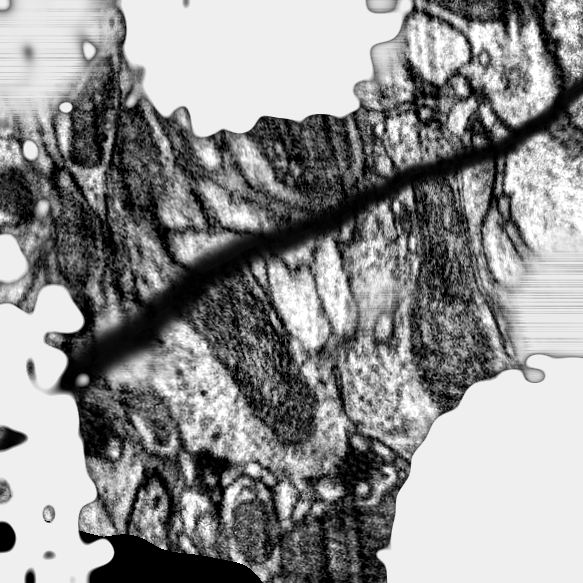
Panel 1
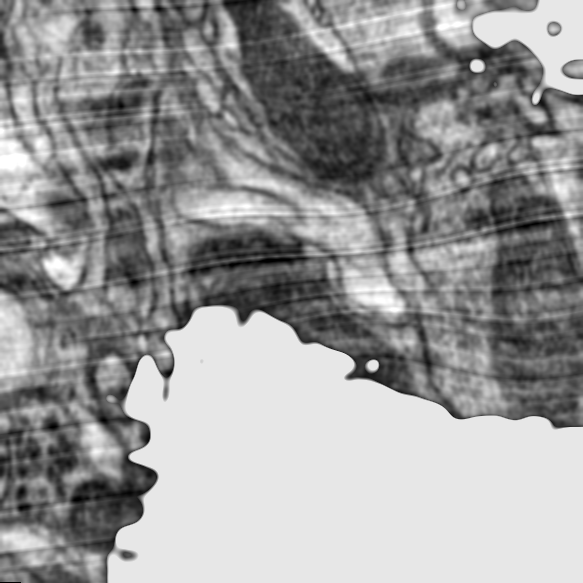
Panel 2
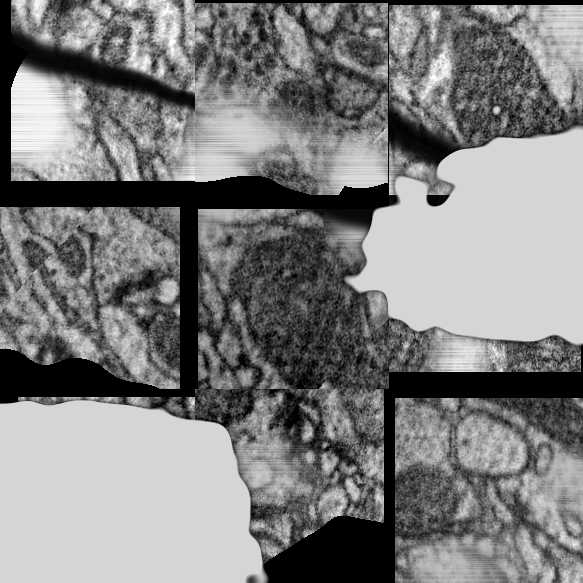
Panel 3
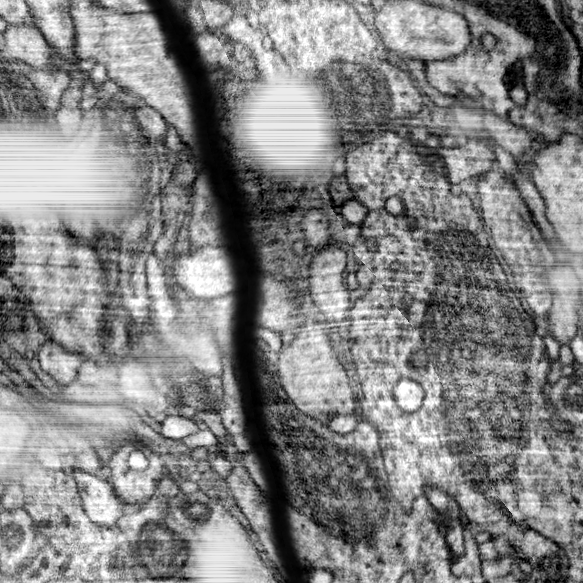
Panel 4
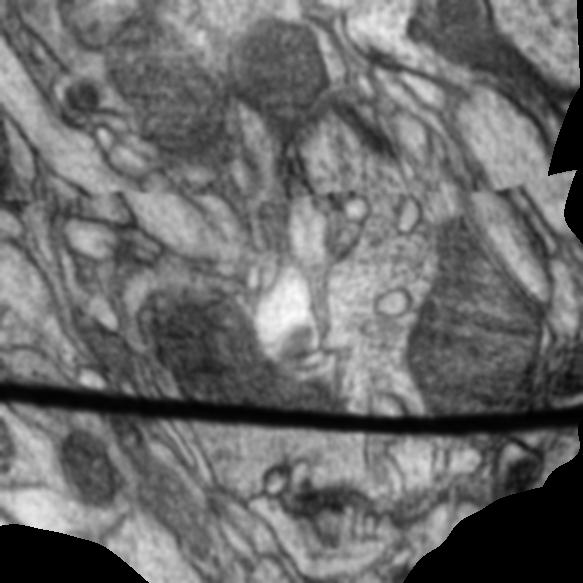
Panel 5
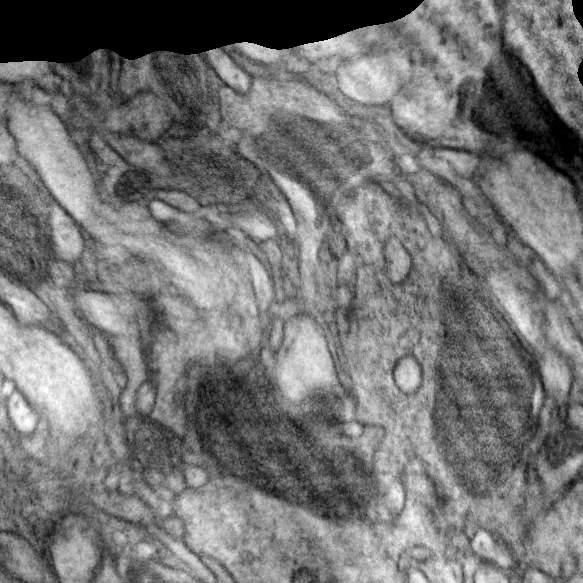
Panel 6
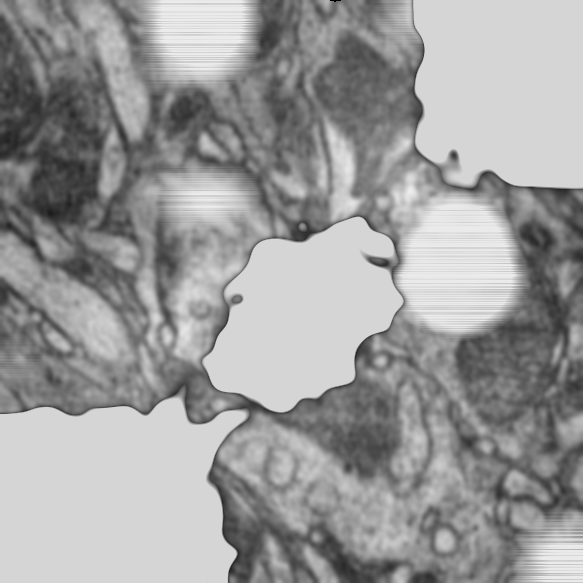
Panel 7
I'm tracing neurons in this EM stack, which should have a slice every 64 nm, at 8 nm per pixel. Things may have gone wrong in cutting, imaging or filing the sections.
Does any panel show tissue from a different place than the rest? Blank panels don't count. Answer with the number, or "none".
none

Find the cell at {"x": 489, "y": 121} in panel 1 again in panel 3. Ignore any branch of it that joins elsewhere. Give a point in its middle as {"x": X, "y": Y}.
{"x": 575, "y": 576}

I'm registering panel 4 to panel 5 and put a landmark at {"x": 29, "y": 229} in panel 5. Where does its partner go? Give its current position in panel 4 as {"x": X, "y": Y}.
{"x": 126, "y": 256}

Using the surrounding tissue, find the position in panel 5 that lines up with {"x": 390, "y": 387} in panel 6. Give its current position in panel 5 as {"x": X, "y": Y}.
{"x": 369, "y": 313}

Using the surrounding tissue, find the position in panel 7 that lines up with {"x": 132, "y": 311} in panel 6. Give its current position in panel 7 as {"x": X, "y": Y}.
{"x": 154, "y": 256}

